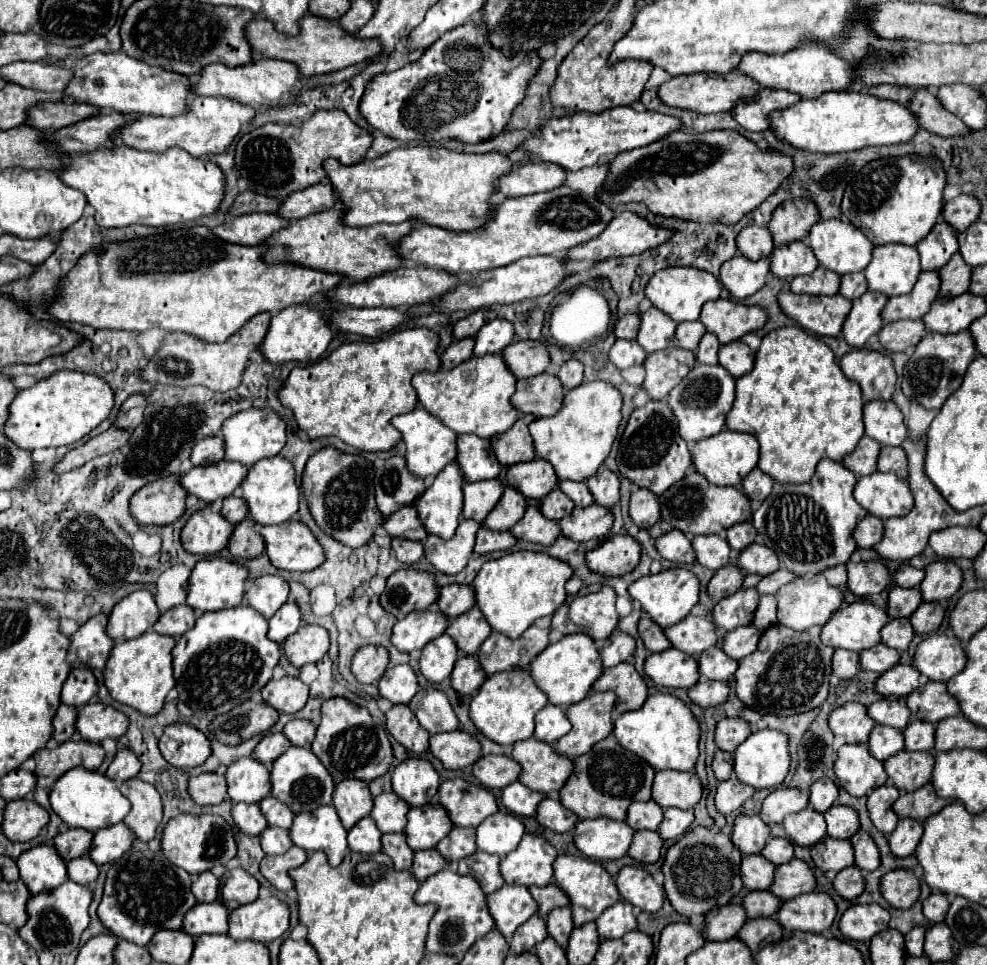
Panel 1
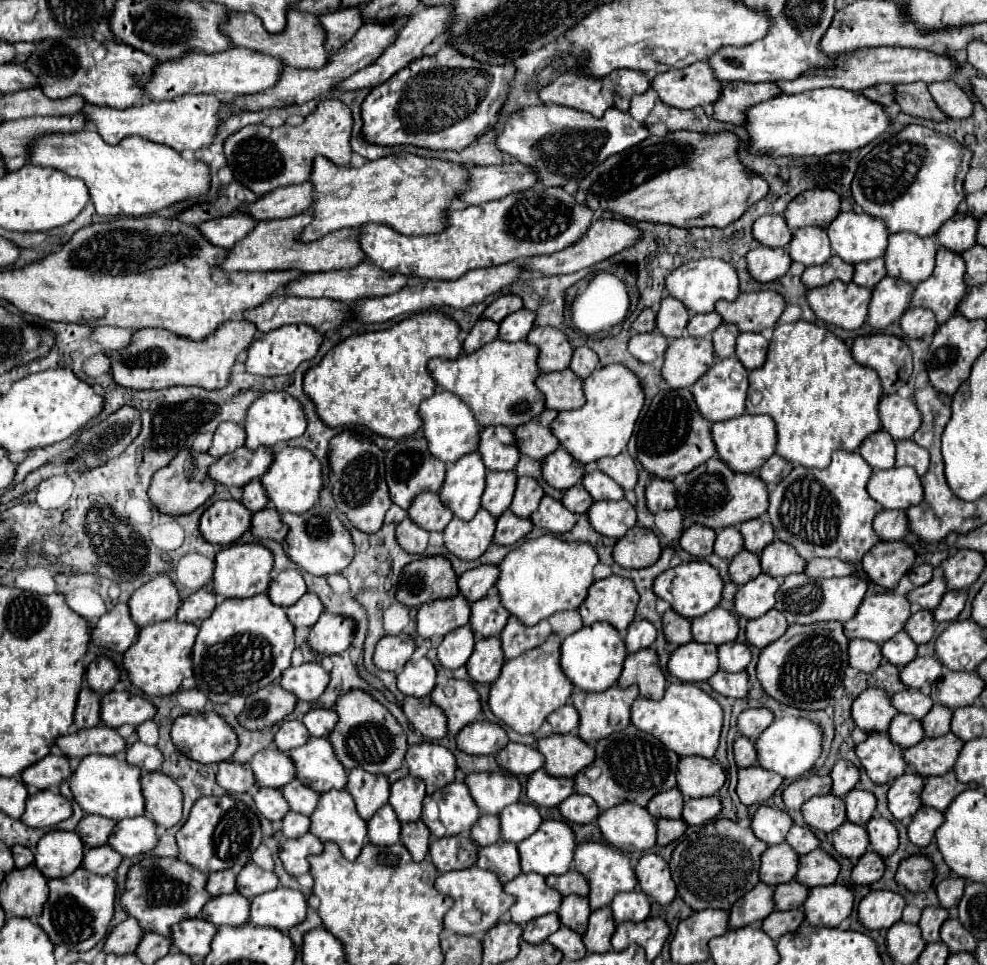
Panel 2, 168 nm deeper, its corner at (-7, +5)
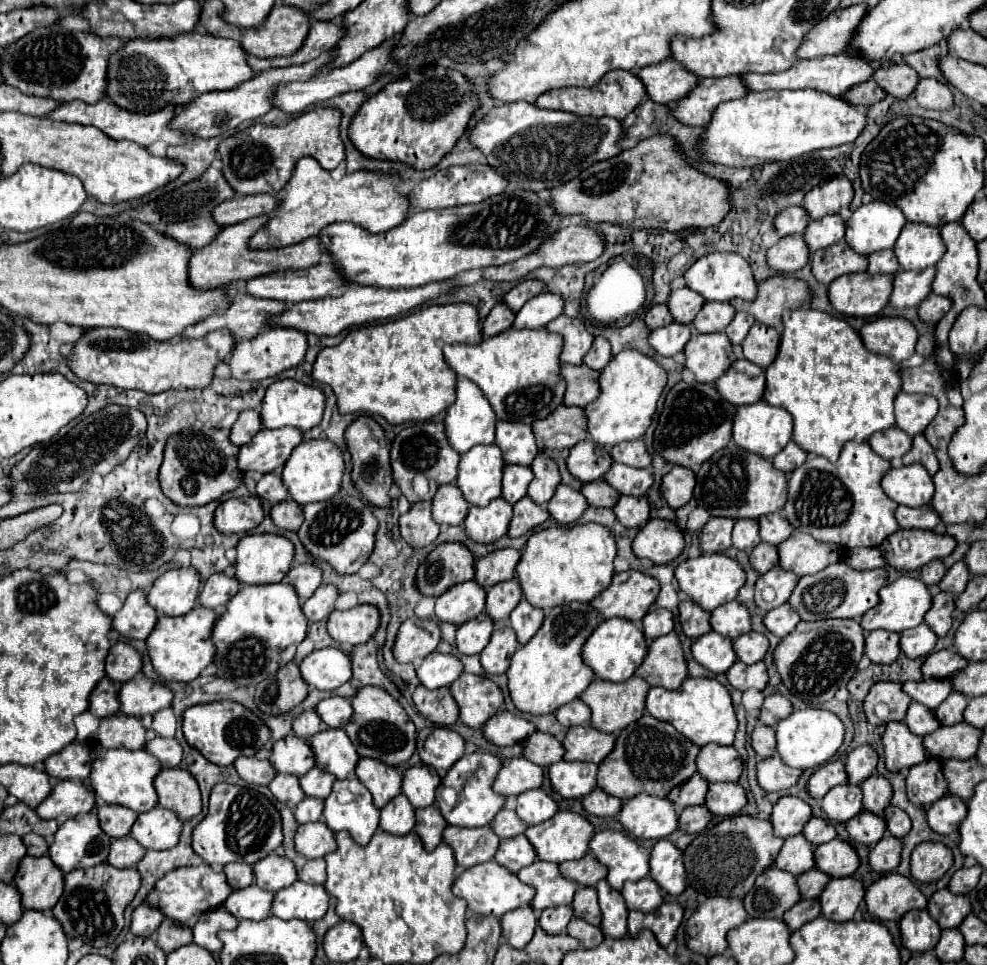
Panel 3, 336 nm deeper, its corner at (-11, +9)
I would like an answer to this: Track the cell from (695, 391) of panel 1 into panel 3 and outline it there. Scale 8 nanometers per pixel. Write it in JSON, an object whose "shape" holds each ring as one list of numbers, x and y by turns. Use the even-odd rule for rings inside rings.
{"shape":[[738,359,722,373,722,377,714,381,714,387,724,401,734,407,740,407,760,401,764,383,766,377,762,367,754,365,748,359]]}

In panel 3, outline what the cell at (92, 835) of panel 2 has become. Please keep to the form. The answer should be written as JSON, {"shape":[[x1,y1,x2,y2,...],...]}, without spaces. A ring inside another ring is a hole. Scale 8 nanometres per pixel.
{"shape":[[106,805,98,807,100,827,112,839,126,837,130,833,130,827,134,825,136,817,138,817,138,813,126,811,126,807,106,807]]}

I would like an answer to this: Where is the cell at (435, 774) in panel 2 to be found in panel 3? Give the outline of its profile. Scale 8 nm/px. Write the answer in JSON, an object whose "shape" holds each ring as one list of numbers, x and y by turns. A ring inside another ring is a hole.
{"shape":[[432,727,418,733,418,755,424,765,434,767,440,777,464,755,464,739,448,727]]}

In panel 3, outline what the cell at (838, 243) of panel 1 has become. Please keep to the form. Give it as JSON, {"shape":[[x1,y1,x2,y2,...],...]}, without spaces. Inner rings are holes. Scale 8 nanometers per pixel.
{"shape":[[872,201,868,205,860,205,850,215,844,239,860,255,870,255,874,251,892,249,904,223,906,219,898,207]]}

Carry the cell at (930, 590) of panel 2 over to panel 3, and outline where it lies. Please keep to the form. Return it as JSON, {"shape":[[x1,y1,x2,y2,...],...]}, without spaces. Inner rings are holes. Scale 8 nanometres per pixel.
{"shape":[[958,561,958,563,954,563,954,565,946,571,946,575,944,575,942,581,938,583,938,587,940,587,940,591,944,591,944,593,960,595,960,593,966,589,968,579,970,579,970,573,966,571,966,565,964,565,962,561]]}

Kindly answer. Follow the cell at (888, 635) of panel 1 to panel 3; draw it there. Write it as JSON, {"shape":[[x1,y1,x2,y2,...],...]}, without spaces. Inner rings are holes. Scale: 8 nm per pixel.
{"shape":[[938,593,932,599,932,607,928,609,924,623,938,635,944,637,952,627,952,611,954,611,954,595]]}

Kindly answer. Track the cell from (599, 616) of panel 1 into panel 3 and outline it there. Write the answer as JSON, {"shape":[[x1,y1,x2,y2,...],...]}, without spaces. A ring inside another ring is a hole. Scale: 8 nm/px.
{"shape":[[630,569,628,573,616,573,612,583,590,601,594,611,604,619,622,617,632,623,640,623,648,607,658,595,658,581,640,571]]}

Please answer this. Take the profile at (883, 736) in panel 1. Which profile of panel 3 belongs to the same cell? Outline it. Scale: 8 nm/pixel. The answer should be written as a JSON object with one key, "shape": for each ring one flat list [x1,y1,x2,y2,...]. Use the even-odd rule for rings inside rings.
{"shape":[[910,703,904,723,908,725,908,729,914,735,920,735,920,737,924,737,924,735,928,735,928,733,932,733,932,731,936,731,940,727,936,715,930,709,922,707,920,703]]}

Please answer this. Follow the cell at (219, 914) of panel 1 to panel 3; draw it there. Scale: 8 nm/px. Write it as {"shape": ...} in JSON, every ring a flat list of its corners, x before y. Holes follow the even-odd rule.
{"shape":[[246,887,246,889,234,889,228,899,222,903,222,907,234,915,236,919,254,919,260,921,270,915,270,899,274,895,270,891,262,891,260,887]]}

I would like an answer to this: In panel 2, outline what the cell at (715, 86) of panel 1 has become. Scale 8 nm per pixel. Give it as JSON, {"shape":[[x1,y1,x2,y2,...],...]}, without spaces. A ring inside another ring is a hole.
{"shape":[[698,61,686,69,658,73,650,85,662,103,678,109,712,105,720,93,720,83,706,61]]}

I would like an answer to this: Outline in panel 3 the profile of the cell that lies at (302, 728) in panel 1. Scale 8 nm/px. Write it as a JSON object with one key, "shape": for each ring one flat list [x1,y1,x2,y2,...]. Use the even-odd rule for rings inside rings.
{"shape":[[330,697,330,699,324,699,316,705,316,713,320,715,320,719,332,727,332,729,340,729,344,727,350,717,352,717,352,705,350,705,350,699,344,699,344,697]]}

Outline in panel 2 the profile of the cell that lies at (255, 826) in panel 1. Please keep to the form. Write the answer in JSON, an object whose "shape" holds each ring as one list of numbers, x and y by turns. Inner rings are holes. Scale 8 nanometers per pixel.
{"shape":[[258,787,254,801,256,801,256,809,272,823,280,823,284,819,284,815,290,811,290,807,282,795,282,789]]}

